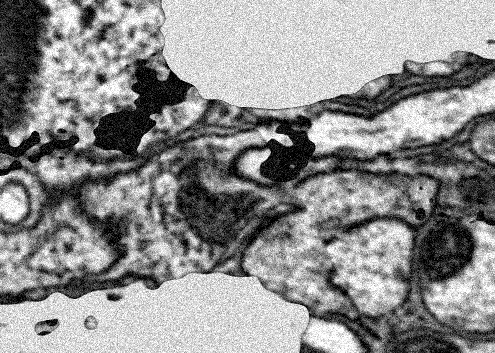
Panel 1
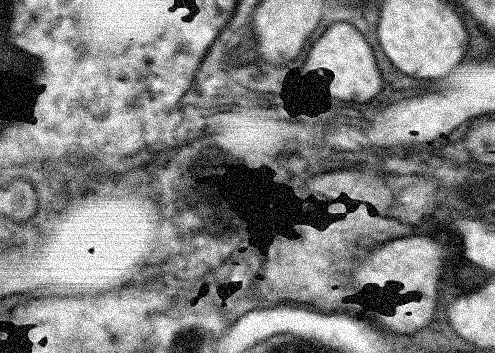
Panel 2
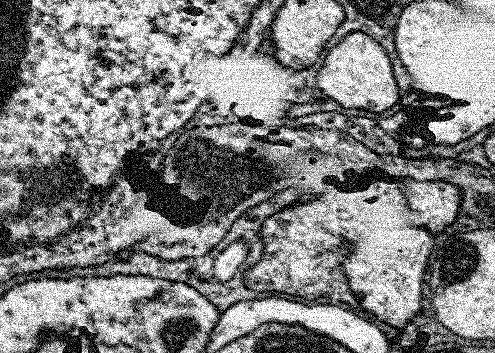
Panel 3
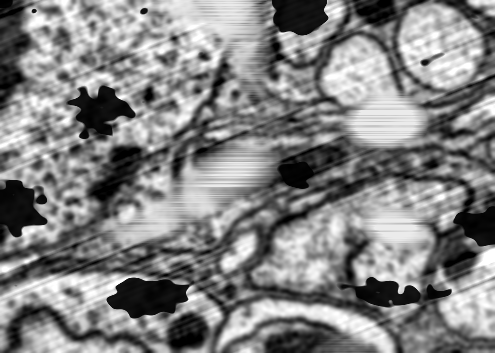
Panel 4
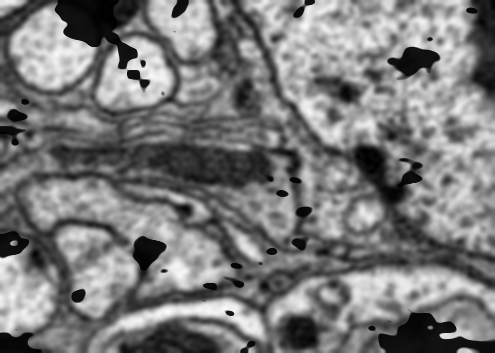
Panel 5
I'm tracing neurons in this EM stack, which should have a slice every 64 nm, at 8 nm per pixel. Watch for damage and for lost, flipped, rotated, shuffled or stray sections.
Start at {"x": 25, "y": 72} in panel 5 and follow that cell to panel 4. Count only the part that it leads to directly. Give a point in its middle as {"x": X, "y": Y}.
{"x": 438, "y": 45}

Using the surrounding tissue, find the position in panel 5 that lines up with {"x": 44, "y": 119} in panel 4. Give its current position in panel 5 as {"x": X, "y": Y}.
{"x": 450, "y": 119}

